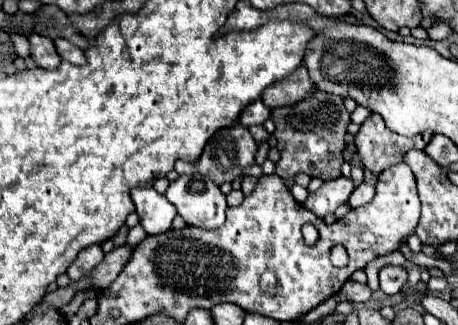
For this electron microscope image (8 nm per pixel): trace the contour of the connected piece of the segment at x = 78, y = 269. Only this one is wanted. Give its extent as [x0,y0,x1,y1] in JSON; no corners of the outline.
[67,245,103,281]

